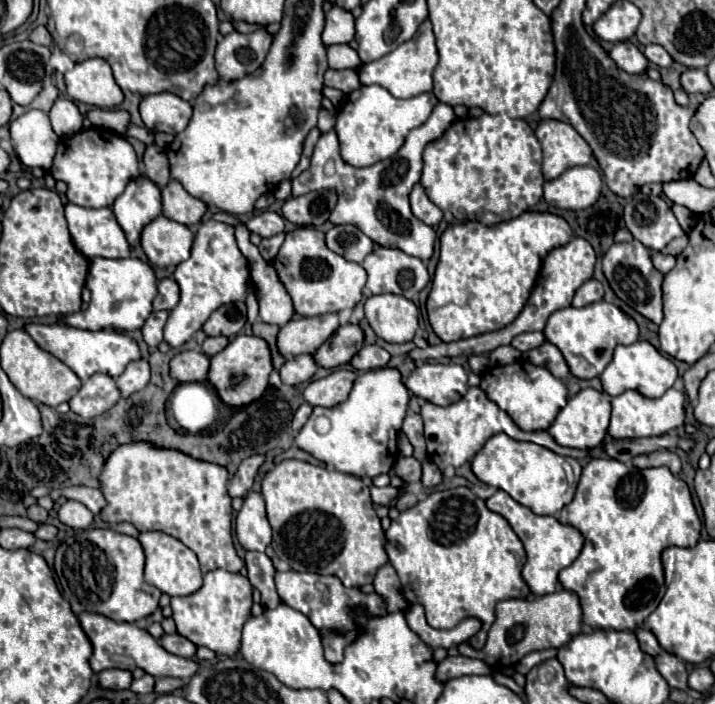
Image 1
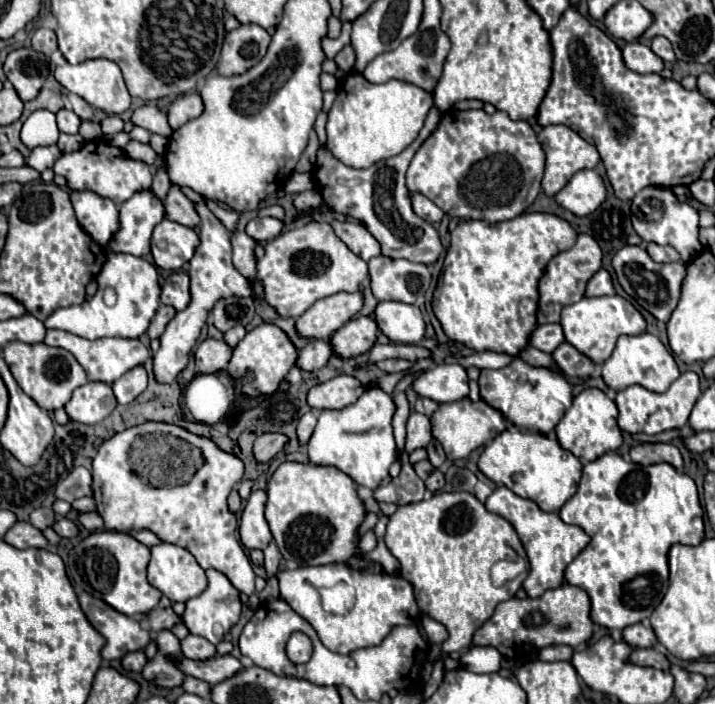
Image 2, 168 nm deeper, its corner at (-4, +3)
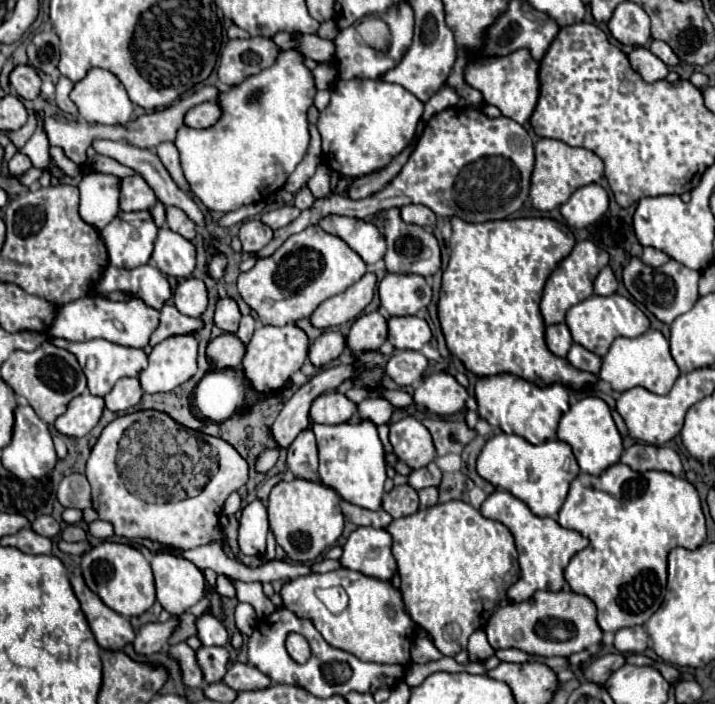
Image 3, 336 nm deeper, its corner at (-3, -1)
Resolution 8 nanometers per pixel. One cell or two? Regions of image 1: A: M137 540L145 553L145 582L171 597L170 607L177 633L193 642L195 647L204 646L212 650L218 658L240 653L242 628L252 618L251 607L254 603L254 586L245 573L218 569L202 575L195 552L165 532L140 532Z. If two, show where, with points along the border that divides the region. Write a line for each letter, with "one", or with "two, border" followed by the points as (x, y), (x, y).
A: two, border (202, 575), (202, 583), (195, 591), (186, 595), (171, 597)

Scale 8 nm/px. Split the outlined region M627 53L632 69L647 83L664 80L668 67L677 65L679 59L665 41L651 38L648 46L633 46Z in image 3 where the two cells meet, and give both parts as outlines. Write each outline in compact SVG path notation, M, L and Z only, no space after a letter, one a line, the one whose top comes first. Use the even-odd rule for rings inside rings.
M651 38L649 41L648 47L656 57L665 63L667 67L672 67L672 65L677 65L679 63L679 59L677 55L675 55L672 48L669 47L665 41L654 40Z
M633 46L627 53L627 59L632 69L647 83L664 80L668 75L668 67L648 46Z

